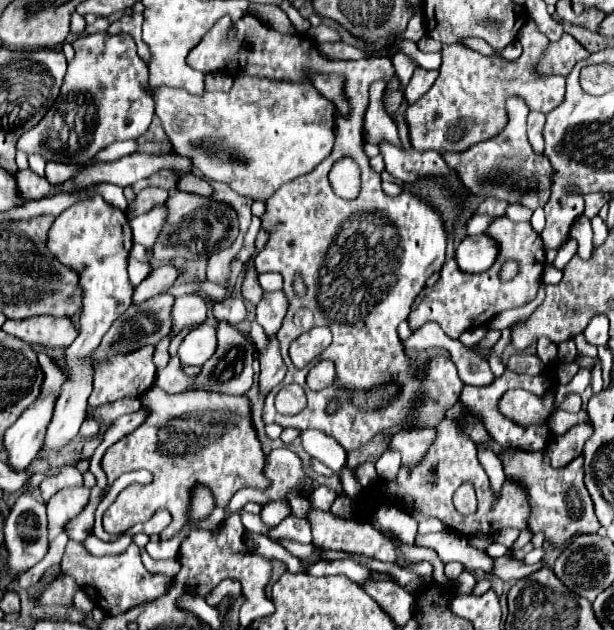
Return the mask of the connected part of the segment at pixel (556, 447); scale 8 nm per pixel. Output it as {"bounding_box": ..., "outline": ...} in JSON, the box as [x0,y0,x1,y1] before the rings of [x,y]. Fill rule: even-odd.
{"bounding_box":[547,422,593,468],"outline":[[[579,422],[573,428],[569,428],[561,436],[553,436],[553,440],[547,446],[547,452],[551,456],[553,468],[567,466],[577,454],[581,454],[585,440],[593,434],[593,422]]]}

